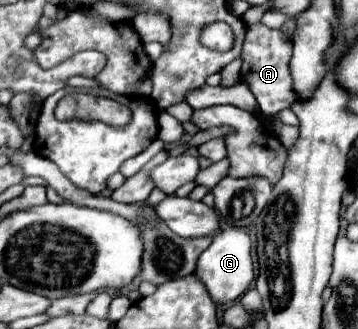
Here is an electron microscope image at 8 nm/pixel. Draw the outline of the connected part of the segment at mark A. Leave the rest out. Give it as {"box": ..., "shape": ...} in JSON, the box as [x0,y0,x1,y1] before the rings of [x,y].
{"box":[241,24,295,118],"shape":[[[253,24],[247,28],[241,60],[243,64],[247,64],[247,72],[243,68],[241,80],[249,86],[249,90],[257,98],[259,112],[263,116],[271,118],[273,114],[277,114],[283,108],[289,108],[295,102],[295,94],[291,90],[291,72],[289,72],[289,60],[291,60],[289,36],[285,36],[281,30],[271,30],[267,26]]]}

